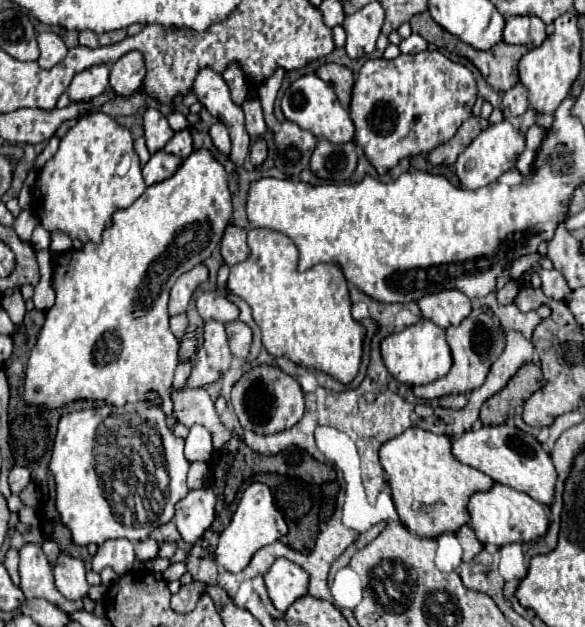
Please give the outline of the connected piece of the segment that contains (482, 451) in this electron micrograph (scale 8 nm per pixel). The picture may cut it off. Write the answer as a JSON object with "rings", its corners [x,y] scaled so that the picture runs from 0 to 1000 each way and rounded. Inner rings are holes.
{"rings":[[[879,676],[824,679],[817,686],[803,686],[783,699],[773,699],[773,721],[790,740],[800,740],[834,756],[851,772],[903,788],[923,804],[940,807],[947,797],[947,775],[954,756],[940,724],[923,711],[923,705],[909,692],[885,686]]]}

